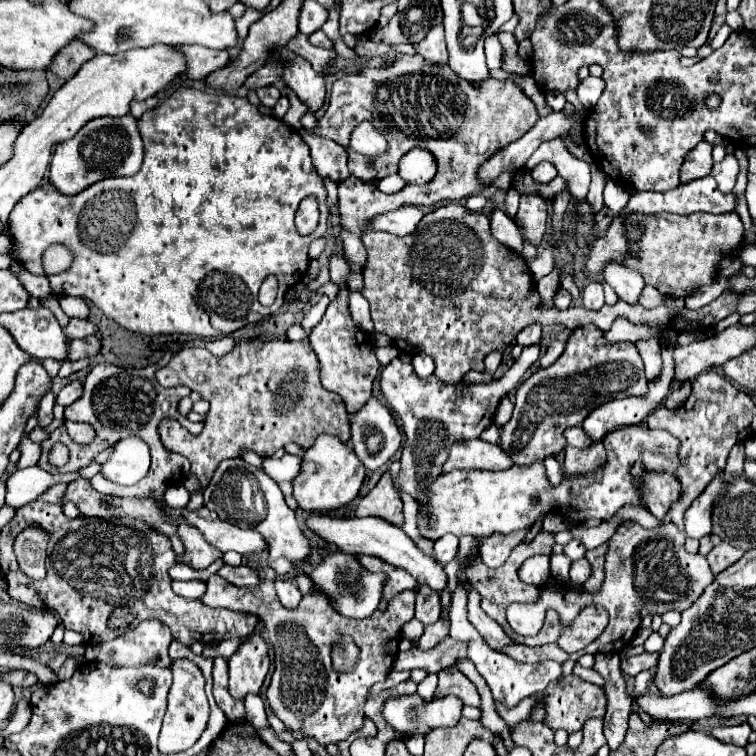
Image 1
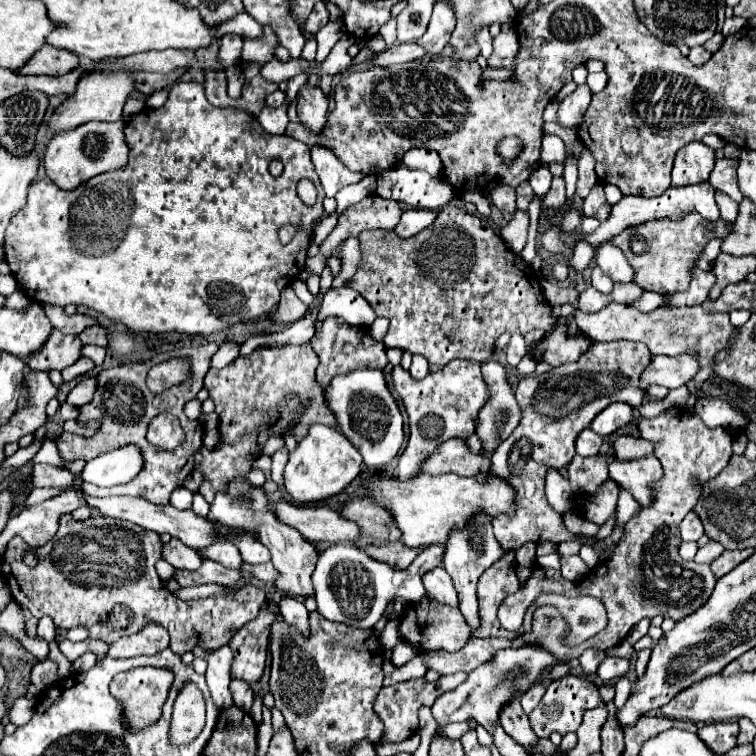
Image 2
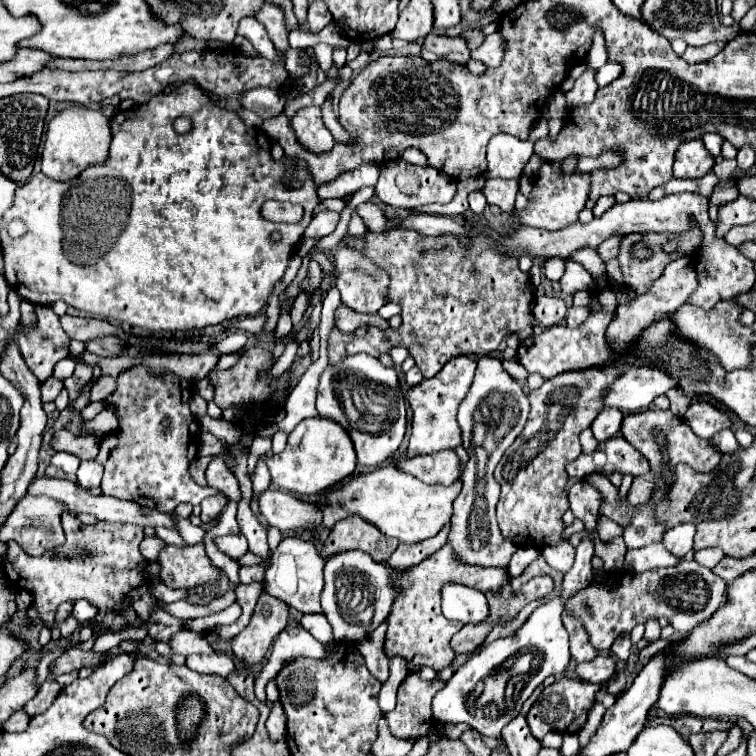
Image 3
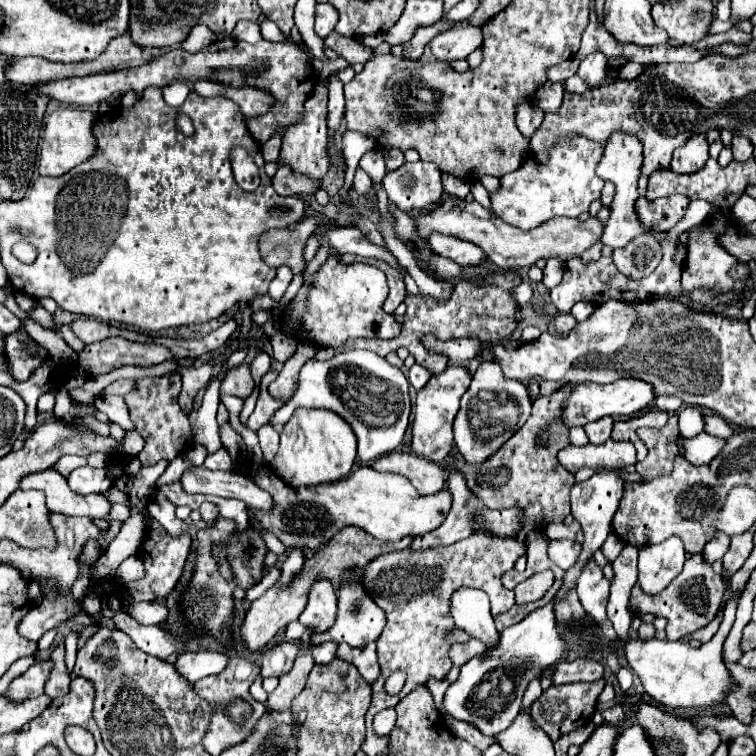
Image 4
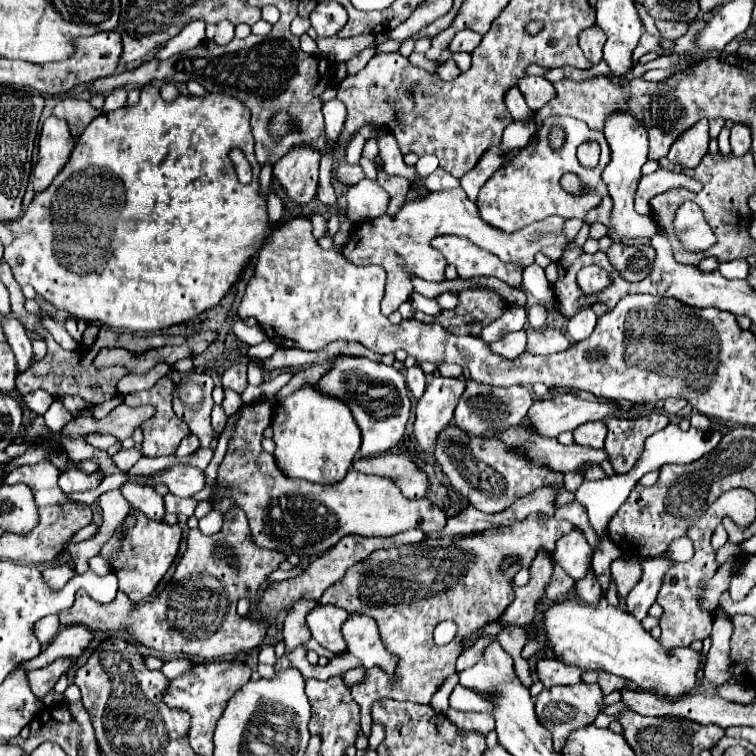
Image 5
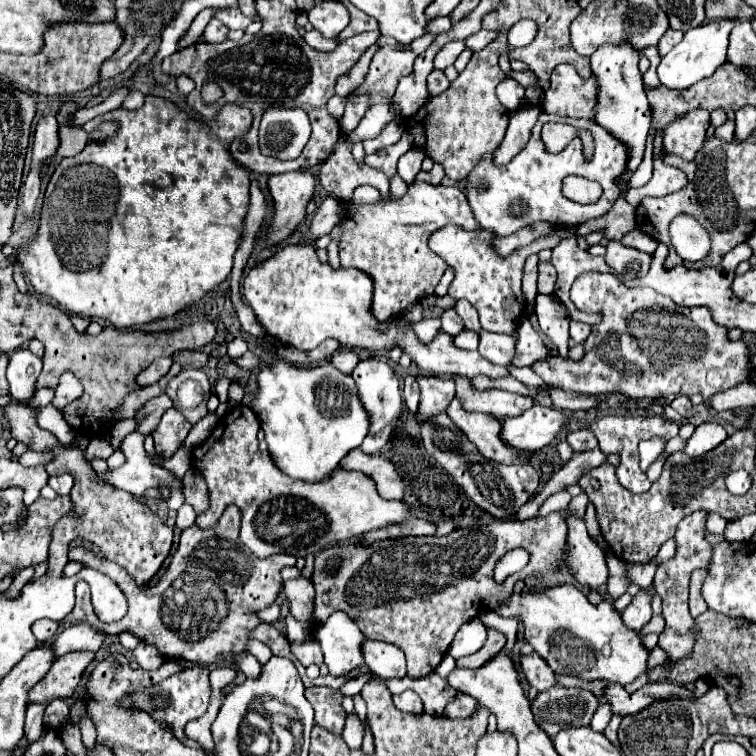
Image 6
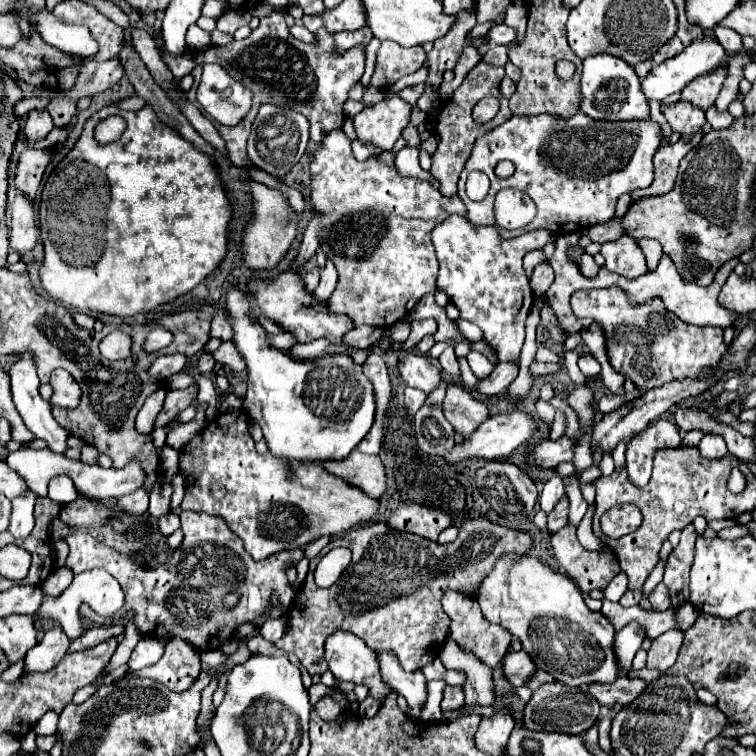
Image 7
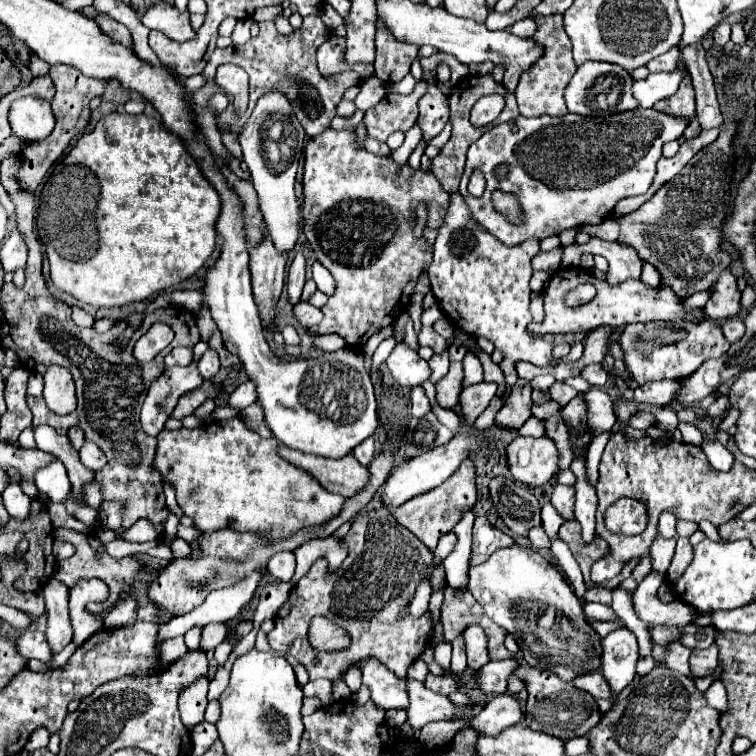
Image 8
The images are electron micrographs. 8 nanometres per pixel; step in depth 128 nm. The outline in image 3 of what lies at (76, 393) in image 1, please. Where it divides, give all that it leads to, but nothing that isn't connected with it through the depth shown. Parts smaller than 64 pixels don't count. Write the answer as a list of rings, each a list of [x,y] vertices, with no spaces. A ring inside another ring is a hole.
[[[100,376],[98,382],[92,386],[90,390],[90,402],[100,402],[104,400],[112,388],[116,388],[116,378],[110,378],[110,376]]]

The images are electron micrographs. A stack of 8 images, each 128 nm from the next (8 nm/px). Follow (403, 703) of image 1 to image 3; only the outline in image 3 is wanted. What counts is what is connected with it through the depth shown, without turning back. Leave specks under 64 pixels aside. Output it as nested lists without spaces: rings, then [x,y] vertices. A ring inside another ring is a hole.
[[[550,600],[536,608],[528,622],[512,638],[500,638],[470,658],[434,696],[434,720],[442,724],[466,722],[484,736],[500,736],[500,730],[520,714],[524,700],[550,674],[564,674],[570,666],[568,632],[562,624],[562,600]],[[522,662],[522,664],[512,664]],[[492,674],[502,674],[492,676]]]

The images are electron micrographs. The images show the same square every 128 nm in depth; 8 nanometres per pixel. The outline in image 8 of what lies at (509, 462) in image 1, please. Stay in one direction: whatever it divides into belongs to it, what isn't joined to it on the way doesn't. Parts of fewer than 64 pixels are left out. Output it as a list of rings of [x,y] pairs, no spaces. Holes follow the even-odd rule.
[[[280,446],[280,456],[288,456],[288,460],[298,464],[298,468],[312,472],[312,476],[316,476],[324,488],[342,496],[354,496],[370,482],[372,476],[370,466],[360,464],[354,454],[348,454],[340,460],[326,460],[322,456],[308,456],[304,452]]]

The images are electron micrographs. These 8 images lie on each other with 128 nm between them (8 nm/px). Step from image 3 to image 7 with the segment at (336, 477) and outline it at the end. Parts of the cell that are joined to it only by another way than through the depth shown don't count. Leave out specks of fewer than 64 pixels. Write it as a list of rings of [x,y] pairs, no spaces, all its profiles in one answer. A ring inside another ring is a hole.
[[[230,290],[226,306],[234,328],[232,340],[248,366],[248,392],[242,408],[260,424],[268,450],[286,460],[288,478],[292,478],[292,460],[344,460],[364,440],[374,422],[372,384],[368,384],[362,368],[344,354],[326,354],[308,362],[292,360],[268,344],[262,326],[252,324],[254,316],[242,292]]]

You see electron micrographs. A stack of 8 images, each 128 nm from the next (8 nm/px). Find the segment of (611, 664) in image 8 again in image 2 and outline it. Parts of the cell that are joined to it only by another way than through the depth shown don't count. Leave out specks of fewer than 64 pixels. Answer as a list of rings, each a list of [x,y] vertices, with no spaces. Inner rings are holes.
[[[688,512],[686,518],[680,522],[680,534],[682,534],[682,540],[686,540],[686,542],[688,540],[698,542],[700,536],[704,536],[704,526],[694,512]]]

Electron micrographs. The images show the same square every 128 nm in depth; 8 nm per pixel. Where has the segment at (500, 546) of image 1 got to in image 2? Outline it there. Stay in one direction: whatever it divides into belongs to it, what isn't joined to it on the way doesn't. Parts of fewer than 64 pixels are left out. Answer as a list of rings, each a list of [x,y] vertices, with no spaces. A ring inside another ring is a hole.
[[[592,342],[578,362],[556,366],[540,376],[524,376],[518,382],[514,394],[522,408],[522,418],[516,430],[500,442],[492,454],[492,472],[514,484],[518,498],[514,516],[498,516],[494,520],[494,536],[504,550],[518,550],[528,540],[536,544],[544,540],[558,544],[573,540],[574,534],[564,528],[562,516],[546,502],[546,470],[550,466],[566,466],[574,458],[576,436],[588,428],[594,416],[606,406],[612,402],[628,402],[634,408],[642,406],[646,392],[640,388],[640,376],[648,362],[650,352],[644,344],[616,348],[616,342]]]

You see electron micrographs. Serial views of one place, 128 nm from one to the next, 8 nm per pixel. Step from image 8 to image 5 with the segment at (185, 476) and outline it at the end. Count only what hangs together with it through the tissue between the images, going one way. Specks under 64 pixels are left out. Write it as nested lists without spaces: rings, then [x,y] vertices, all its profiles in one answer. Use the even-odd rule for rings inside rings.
[[[328,364],[310,366],[294,374],[292,380],[274,396],[258,404],[244,406],[242,418],[236,424],[236,434],[232,436],[228,452],[220,464],[220,480],[224,480],[224,484],[236,484],[240,488],[240,496],[230,498],[234,498],[236,504],[246,512],[256,544],[260,548],[272,548],[284,554],[320,556],[346,534],[386,538],[410,528],[418,528],[422,532],[438,532],[440,528],[444,528],[446,514],[436,504],[426,498],[408,500],[400,492],[396,482],[386,476],[368,476],[350,470],[342,482],[330,486],[292,480],[278,470],[274,456],[262,450],[262,434],[272,424],[274,408],[284,400],[284,396],[288,398],[302,386],[320,380],[326,366]],[[212,510],[208,516],[200,518],[198,528],[200,528],[204,534],[216,534],[216,532],[220,530],[220,512],[218,512],[218,510]]]

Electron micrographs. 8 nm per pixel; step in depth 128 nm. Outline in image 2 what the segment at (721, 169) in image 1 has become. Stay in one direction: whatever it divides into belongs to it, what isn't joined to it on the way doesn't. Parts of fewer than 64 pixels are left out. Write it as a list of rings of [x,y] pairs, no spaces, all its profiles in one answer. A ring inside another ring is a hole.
[[[716,192],[716,202],[718,202],[718,208],[720,208],[720,216],[726,220],[726,222],[730,222],[730,224],[734,224],[734,220],[736,220],[736,214],[738,214],[738,204],[736,202],[732,202],[724,192]]]

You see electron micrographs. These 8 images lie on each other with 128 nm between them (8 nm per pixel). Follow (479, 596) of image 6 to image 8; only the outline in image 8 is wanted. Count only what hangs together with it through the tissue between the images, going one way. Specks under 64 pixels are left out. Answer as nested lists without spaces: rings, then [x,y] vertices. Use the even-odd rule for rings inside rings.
[[[556,484],[554,492],[556,492],[556,512],[564,520],[574,520],[576,518],[574,516],[574,488]],[[388,508],[360,514],[352,522],[350,532],[342,538],[342,544],[348,548],[344,564],[332,576],[326,574],[324,558],[318,558],[312,564],[310,572],[292,588],[292,596],[278,610],[268,642],[274,652],[292,654],[304,664],[310,680],[334,680],[344,674],[344,660],[362,660],[368,656],[376,656],[390,672],[406,678],[410,664],[422,656],[434,634],[430,610],[414,618],[408,606],[416,594],[416,586],[426,578],[432,592],[442,590],[446,586],[446,572],[442,564],[434,564],[434,552],[430,548],[420,544],[404,526],[396,524]],[[476,518],[474,522],[474,542],[472,542],[472,558],[470,566],[484,564],[496,550],[516,544],[514,538],[504,534],[502,530],[490,526],[484,518]],[[314,616],[326,616],[336,626],[344,628],[352,644],[338,652],[318,652],[312,648],[308,628]],[[314,656],[320,658],[320,664],[314,664]]]

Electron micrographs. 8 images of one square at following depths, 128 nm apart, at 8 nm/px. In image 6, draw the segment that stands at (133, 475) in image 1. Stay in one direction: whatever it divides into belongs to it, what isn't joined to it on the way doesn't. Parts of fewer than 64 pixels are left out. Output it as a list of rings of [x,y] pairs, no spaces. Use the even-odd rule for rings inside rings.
[[[68,474],[50,476],[50,480],[48,480],[48,486],[54,488],[58,494],[70,494],[72,484],[74,484],[74,480],[72,480],[72,476],[68,476]]]

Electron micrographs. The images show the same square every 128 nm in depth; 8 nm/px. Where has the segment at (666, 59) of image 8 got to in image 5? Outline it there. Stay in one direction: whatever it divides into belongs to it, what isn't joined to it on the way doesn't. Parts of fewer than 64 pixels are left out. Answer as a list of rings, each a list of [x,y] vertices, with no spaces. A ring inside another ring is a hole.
[[[656,20],[656,26],[658,26],[662,36],[678,40],[680,36],[684,36],[688,32],[690,22],[664,22],[664,20]]]

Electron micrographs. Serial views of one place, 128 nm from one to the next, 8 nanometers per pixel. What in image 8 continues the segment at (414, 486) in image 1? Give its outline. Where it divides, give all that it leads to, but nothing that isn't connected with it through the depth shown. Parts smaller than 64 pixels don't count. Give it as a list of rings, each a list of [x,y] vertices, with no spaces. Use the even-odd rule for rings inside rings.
[[[398,344],[386,360],[390,374],[400,386],[420,386],[430,380],[430,366],[424,358],[418,356],[416,350],[410,350],[404,344]]]

